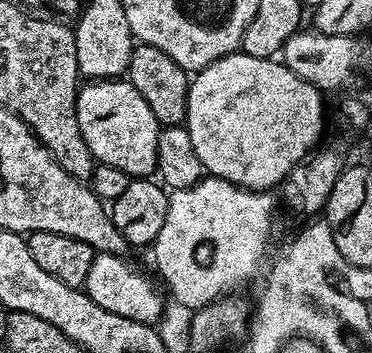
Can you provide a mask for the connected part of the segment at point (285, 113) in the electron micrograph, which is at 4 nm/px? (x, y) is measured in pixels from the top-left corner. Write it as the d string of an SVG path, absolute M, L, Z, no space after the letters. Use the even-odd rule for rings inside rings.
M242 52L226 54L219 58L211 66L206 66L204 70L198 71L190 79L187 88L187 121L185 123L189 136L193 140L195 155L201 160L203 170L212 178L223 178L235 186L242 186L243 189L252 192L267 192L279 181L286 179L293 167L306 158L309 151L318 143L319 133L323 130L323 98L324 95L313 84L301 80L289 67L283 65L282 61L275 58L258 58L249 56Z

